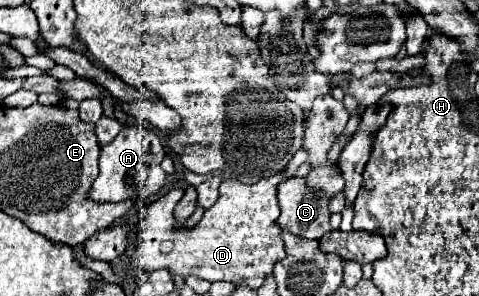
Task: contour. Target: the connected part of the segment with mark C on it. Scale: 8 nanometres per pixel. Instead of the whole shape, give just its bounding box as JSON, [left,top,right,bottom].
[278,178,330,240]

